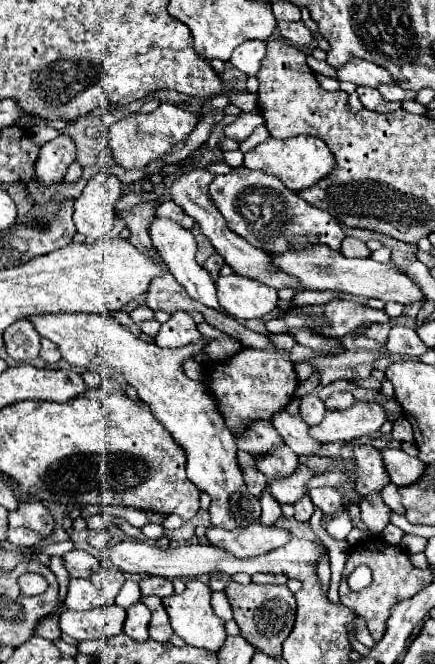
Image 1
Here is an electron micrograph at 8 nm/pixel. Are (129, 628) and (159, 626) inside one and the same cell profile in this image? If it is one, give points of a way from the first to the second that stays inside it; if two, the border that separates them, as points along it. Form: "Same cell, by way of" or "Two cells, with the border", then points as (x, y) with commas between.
Two cells, with the border (140, 602), (142, 602), (150, 610), (151, 613), (151, 621), (149, 624), (149, 638)

